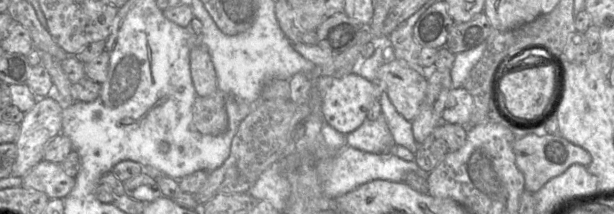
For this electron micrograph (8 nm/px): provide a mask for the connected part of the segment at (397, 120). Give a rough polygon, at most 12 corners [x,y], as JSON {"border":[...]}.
{"border":[[382,89],[381,113],[393,135],[395,144],[415,154],[412,122],[396,110]]}

